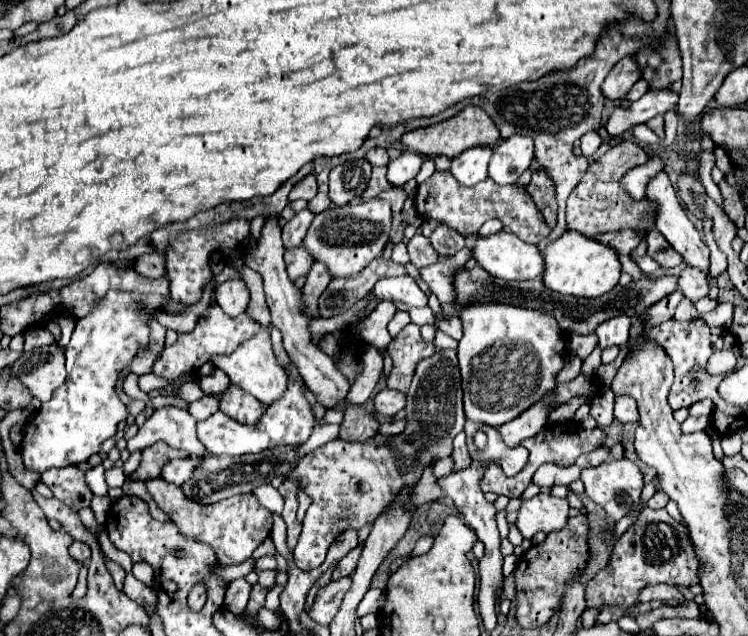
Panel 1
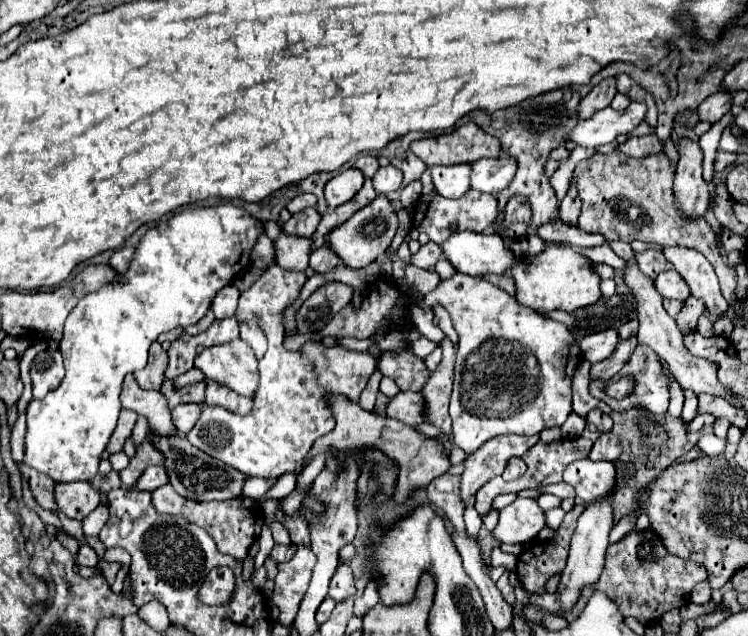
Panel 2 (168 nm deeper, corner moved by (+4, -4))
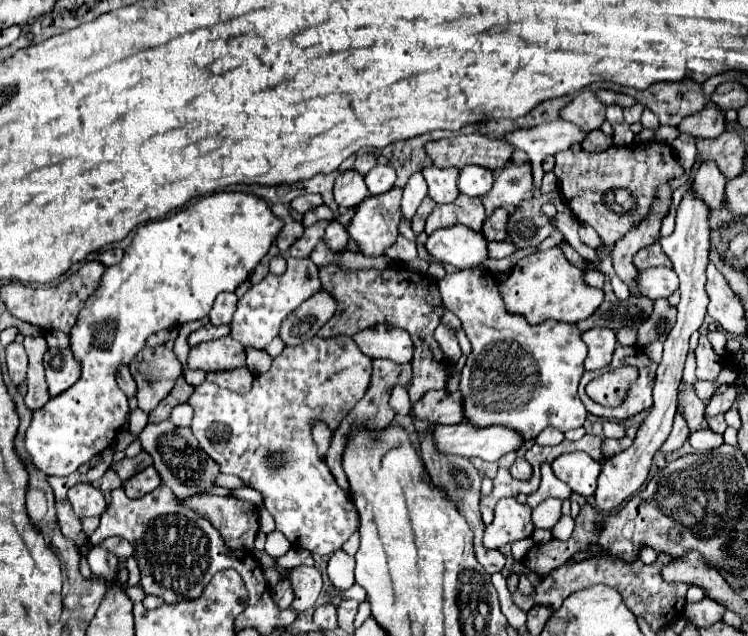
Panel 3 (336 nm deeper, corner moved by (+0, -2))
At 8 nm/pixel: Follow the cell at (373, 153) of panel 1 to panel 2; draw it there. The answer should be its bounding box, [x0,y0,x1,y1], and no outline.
[356,155,378,179]

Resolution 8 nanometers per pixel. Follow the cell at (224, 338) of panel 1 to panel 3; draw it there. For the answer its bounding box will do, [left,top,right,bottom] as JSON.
[188,325,228,347]

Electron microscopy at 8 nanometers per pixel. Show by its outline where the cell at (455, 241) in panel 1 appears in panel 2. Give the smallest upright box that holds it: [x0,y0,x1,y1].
[410,241,442,269]

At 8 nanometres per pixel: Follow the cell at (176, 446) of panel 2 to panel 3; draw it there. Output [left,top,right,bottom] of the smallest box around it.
[140,421,220,497]

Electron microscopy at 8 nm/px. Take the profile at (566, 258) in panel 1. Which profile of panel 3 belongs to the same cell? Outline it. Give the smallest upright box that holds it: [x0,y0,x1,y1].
[500,247,604,323]

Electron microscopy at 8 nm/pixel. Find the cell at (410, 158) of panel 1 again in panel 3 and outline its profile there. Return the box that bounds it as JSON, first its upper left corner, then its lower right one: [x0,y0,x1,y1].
[364,165,396,195]

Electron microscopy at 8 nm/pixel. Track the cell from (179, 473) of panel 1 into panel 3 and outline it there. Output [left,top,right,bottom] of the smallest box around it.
[124,465,160,499]

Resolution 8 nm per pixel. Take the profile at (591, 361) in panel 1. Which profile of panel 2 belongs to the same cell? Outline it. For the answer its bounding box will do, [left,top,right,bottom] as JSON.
[562,413,586,437]

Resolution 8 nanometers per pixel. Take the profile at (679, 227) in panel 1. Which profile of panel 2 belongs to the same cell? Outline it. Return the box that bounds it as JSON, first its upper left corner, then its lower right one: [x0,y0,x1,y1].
[664,247,728,315]

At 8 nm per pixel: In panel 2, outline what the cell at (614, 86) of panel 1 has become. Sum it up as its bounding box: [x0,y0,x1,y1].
[576,77,616,119]

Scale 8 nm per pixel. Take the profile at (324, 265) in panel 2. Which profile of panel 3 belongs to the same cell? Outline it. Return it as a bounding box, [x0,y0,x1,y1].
[324,221,348,251]

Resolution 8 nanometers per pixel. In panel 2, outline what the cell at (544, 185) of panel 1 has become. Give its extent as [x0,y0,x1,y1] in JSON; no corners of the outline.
[498,197,532,239]

